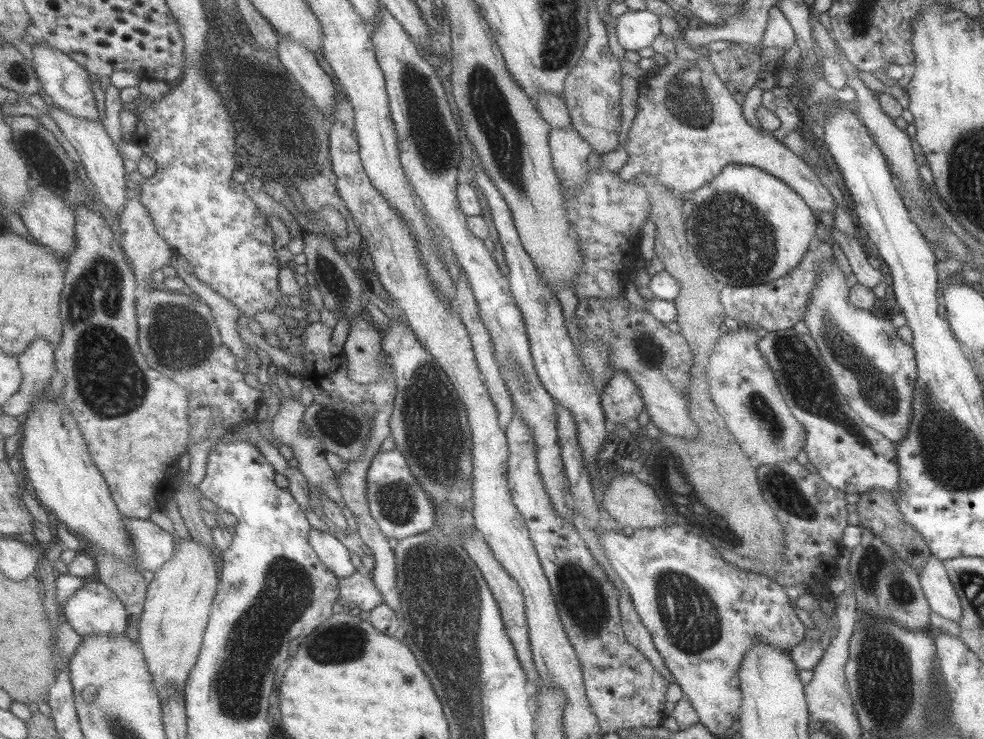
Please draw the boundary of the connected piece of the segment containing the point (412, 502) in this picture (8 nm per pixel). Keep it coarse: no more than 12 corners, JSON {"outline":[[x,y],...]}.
{"outline":[[397,448],[367,476],[369,510],[398,542],[437,527],[433,499]]}

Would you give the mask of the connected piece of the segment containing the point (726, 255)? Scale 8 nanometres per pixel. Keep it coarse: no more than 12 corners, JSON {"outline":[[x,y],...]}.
{"outline":[[724,166],[688,196],[721,285],[799,265],[817,217],[782,180]]}

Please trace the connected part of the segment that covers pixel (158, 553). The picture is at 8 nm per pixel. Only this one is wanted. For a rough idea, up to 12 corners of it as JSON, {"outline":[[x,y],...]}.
{"outline":[[125,517],[142,570],[175,556],[177,536],[149,519]]}

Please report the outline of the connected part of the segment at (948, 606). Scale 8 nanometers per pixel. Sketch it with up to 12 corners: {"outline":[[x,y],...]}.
{"outline":[[942,561],[918,574],[931,612],[960,622],[961,606]]}

